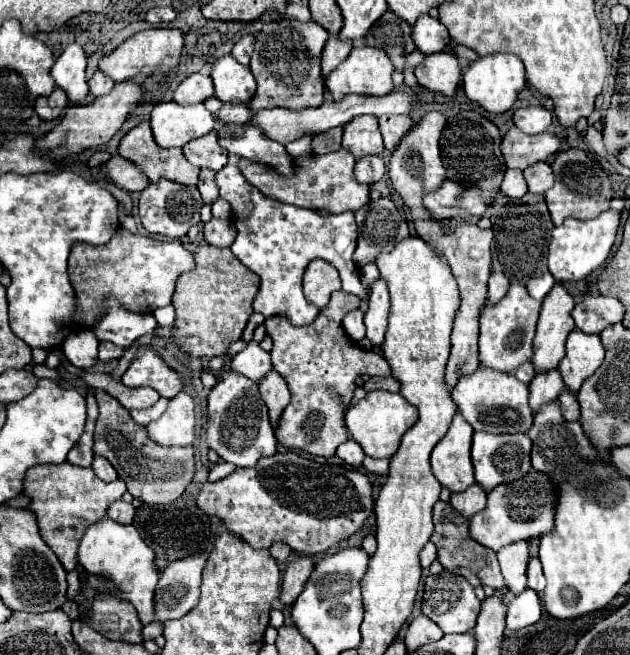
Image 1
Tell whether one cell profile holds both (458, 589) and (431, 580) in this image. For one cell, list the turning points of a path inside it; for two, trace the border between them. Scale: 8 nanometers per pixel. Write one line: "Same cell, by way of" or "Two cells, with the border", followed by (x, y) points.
Same cell, by way of (443, 584)

